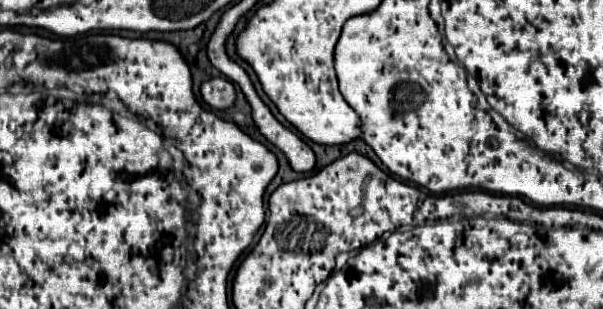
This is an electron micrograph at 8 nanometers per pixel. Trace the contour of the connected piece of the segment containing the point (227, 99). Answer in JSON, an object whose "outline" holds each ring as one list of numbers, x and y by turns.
{"outline":[[212,78,204,82,200,88,200,94,204,102,208,102,212,108,218,108,218,110,232,108,236,102,236,88,226,78]]}

